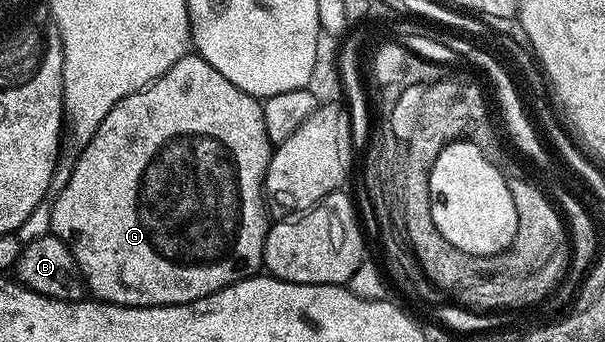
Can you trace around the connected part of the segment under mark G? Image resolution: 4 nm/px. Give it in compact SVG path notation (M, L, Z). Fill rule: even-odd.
M186 54L181 60L174 62L174 66L170 66L170 70L166 70L166 74L162 74L155 82L149 84L147 88L143 88L126 98L122 98L122 102L118 102L114 106L114 110L110 110L110 114L106 114L106 118L102 118L98 130L94 130L92 137L89 138L87 144L83 145L79 151L80 157L77 158L76 165L72 168L72 173L66 176L64 188L62 191L55 193L54 199L56 201L51 201L51 235L59 236L71 248L72 256L76 259L76 265L80 268L80 274L84 277L87 291L95 299L106 304L121 304L127 308L153 308L154 306L162 306L163 304L189 304L198 298L206 298L210 294L214 294L234 282L255 276L264 268L264 239L268 237L270 227L270 220L264 217L264 204L266 205L264 175L268 169L268 163L272 160L272 153L274 151L273 145L270 143L268 135L264 130L264 109L257 97L246 94L241 88L234 86L234 82L230 82L230 78L222 78L222 74L218 74L218 70L214 70L214 66L210 66L210 62L206 62L198 54Z

